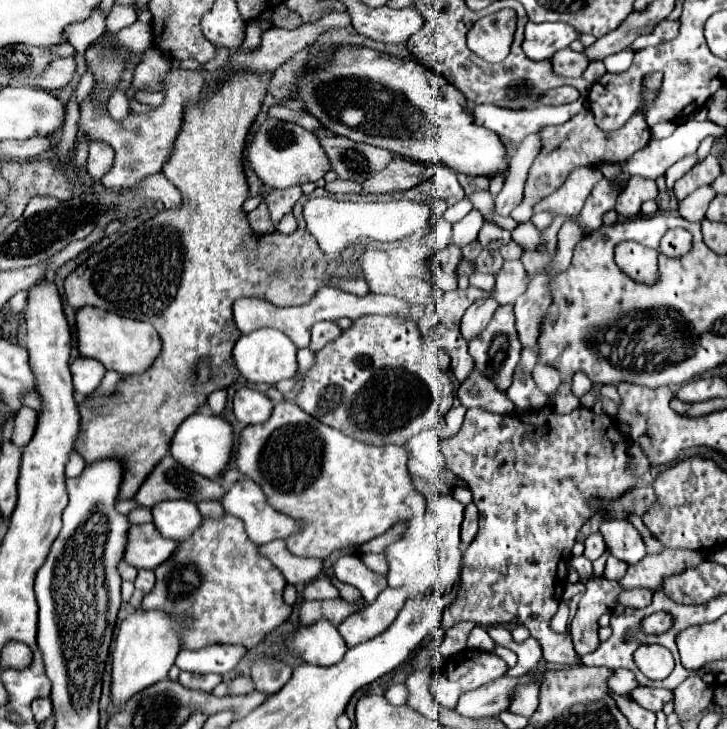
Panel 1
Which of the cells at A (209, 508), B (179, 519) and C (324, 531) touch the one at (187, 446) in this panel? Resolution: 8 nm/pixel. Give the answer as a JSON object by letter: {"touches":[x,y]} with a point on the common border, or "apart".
{"A":"apart","B":"apart","C":{"touches":[234,447]}}

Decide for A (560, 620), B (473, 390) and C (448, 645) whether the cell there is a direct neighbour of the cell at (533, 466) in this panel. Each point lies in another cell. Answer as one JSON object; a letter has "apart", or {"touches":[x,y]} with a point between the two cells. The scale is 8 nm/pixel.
{"A":{"touches":[551,619]},"B":{"touches":[491,411]},"C":{"touches":[470,621]}}

